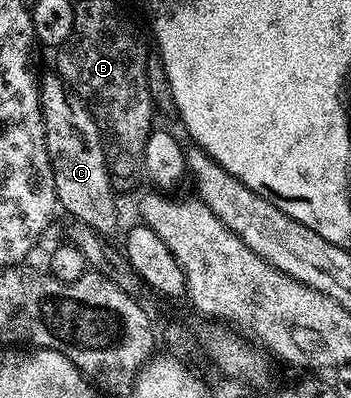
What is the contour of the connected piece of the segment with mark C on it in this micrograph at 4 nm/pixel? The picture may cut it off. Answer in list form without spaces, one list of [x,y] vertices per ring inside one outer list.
[[[51,74],[51,76],[44,76],[41,79],[39,87],[39,96],[41,98],[42,106],[42,120],[45,122],[46,130],[46,149],[49,152],[49,160],[52,162],[53,168],[53,182],[54,189],[57,192],[58,204],[59,207],[65,212],[65,210],[72,216],[71,219],[74,219],[77,223],[86,224],[92,228],[99,235],[111,235],[111,231],[118,224],[118,212],[116,210],[116,200],[114,198],[114,192],[112,187],[114,187],[113,181],[110,178],[110,174],[106,166],[106,155],[103,154],[102,138],[99,134],[98,127],[95,124],[95,120],[91,118],[90,112],[87,110],[85,104],[74,92],[67,88],[66,84],[63,83],[60,76],[56,74]]]

